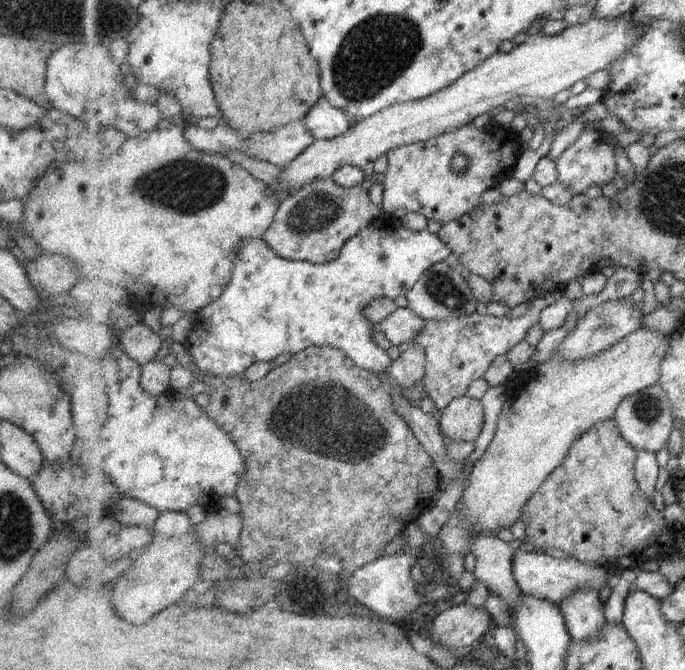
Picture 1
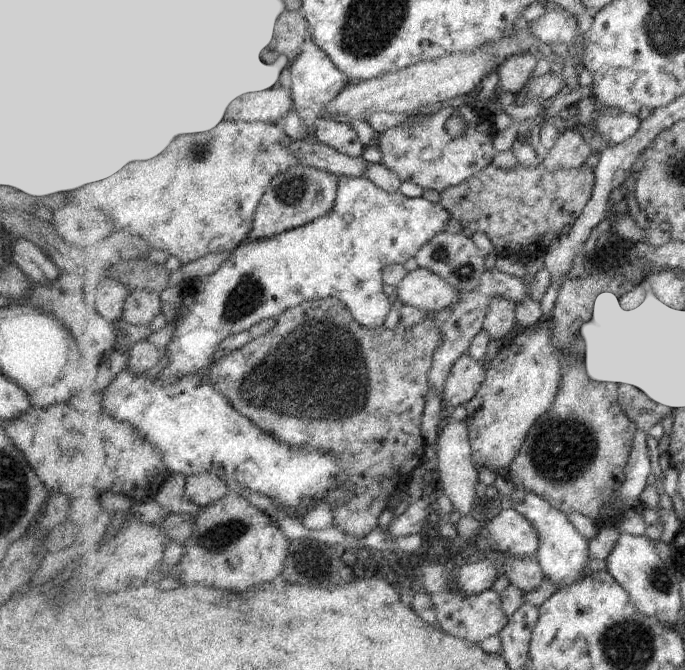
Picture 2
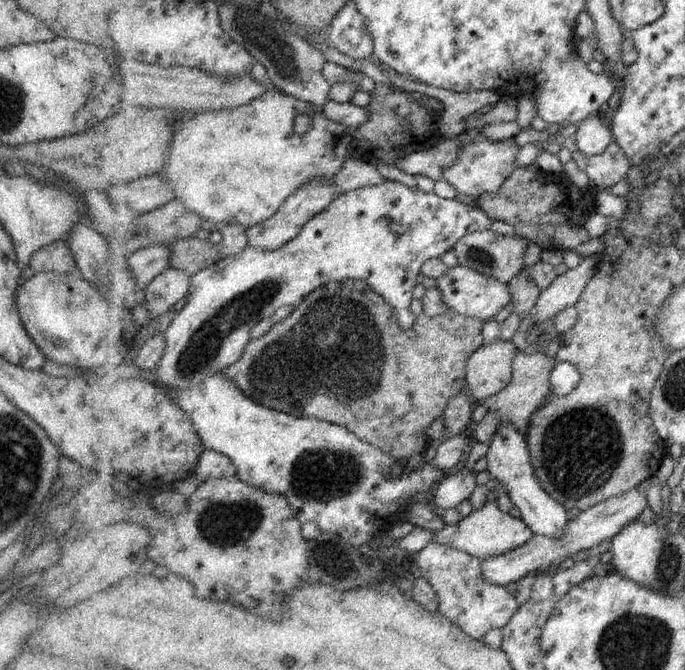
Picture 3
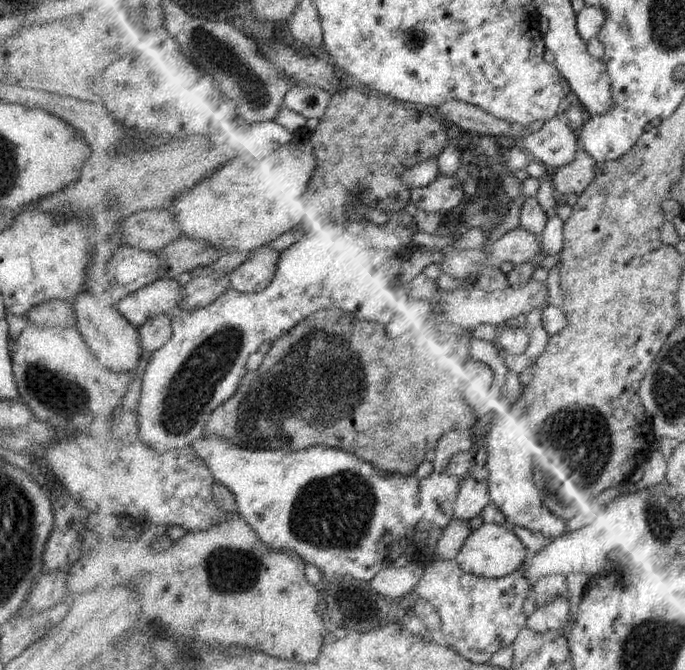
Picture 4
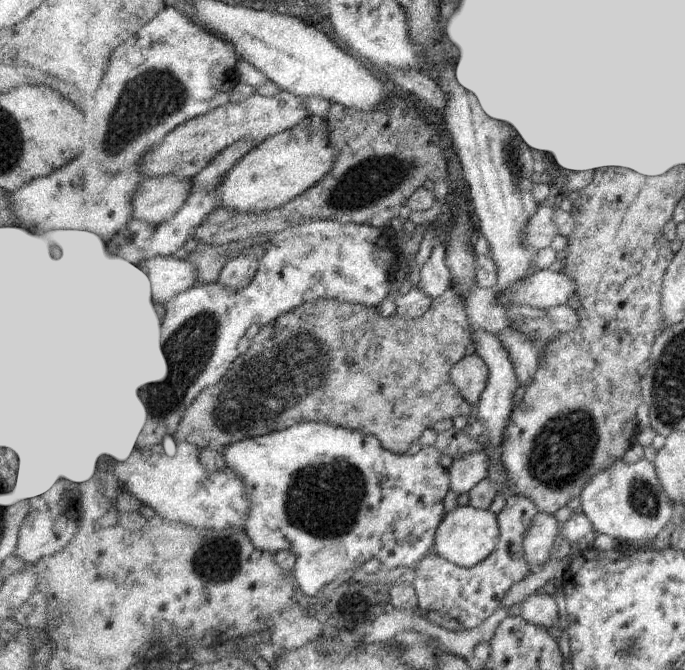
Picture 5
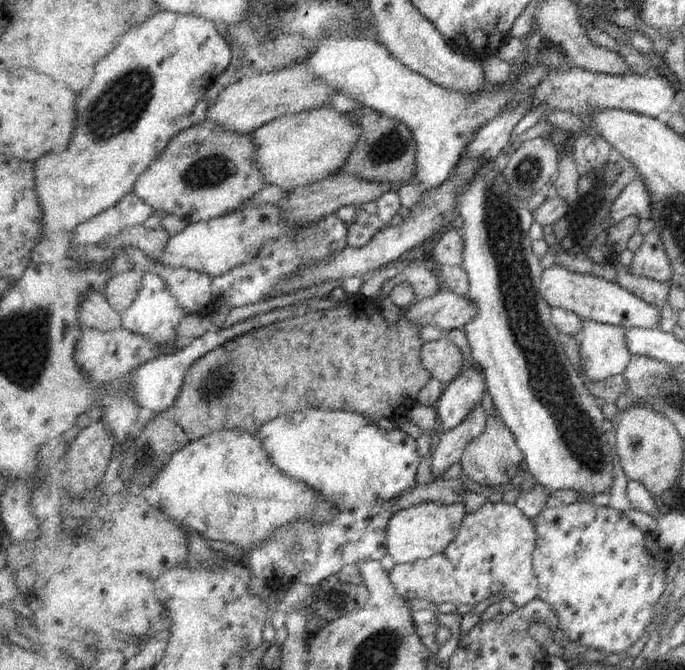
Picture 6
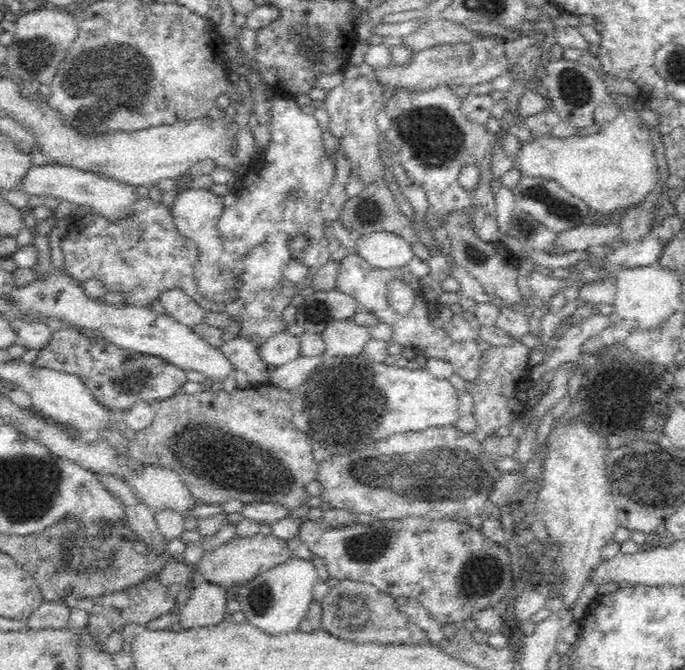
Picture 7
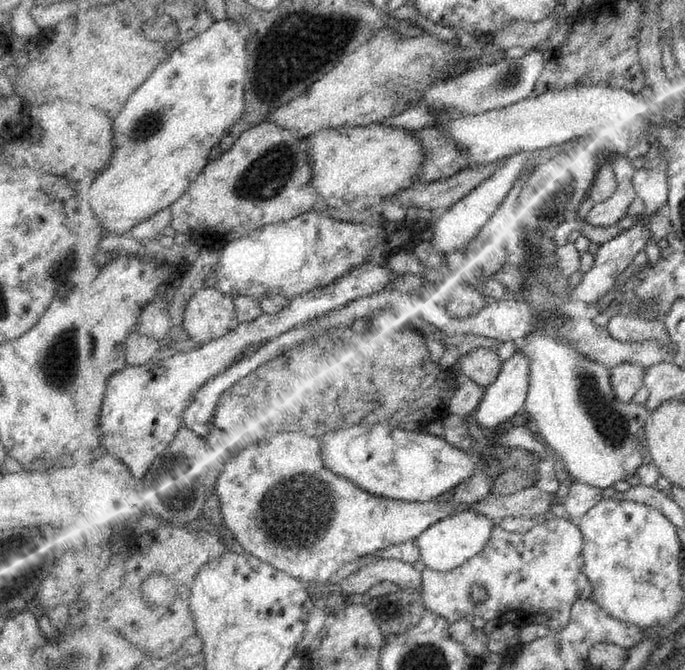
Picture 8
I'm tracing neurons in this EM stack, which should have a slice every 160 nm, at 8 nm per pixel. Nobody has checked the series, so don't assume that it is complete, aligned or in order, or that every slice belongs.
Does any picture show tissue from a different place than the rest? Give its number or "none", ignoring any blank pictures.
7

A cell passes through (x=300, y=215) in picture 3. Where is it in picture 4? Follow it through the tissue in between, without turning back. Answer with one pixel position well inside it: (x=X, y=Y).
(x=253, y=277)

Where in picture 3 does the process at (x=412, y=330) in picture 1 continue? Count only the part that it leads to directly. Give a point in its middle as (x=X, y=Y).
(x=472, y=294)

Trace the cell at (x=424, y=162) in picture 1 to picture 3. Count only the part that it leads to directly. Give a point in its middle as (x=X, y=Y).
(x=483, y=166)

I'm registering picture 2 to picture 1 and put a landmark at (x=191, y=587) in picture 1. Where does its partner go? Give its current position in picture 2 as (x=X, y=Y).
(x=184, y=546)

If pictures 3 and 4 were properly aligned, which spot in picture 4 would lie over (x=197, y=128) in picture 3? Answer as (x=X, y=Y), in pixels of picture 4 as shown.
(x=170, y=170)

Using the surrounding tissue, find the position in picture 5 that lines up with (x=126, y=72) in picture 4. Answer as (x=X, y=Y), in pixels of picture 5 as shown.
(x=117, y=51)

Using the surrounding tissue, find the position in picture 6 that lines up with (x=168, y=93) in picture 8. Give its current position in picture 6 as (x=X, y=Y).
(x=144, y=72)

